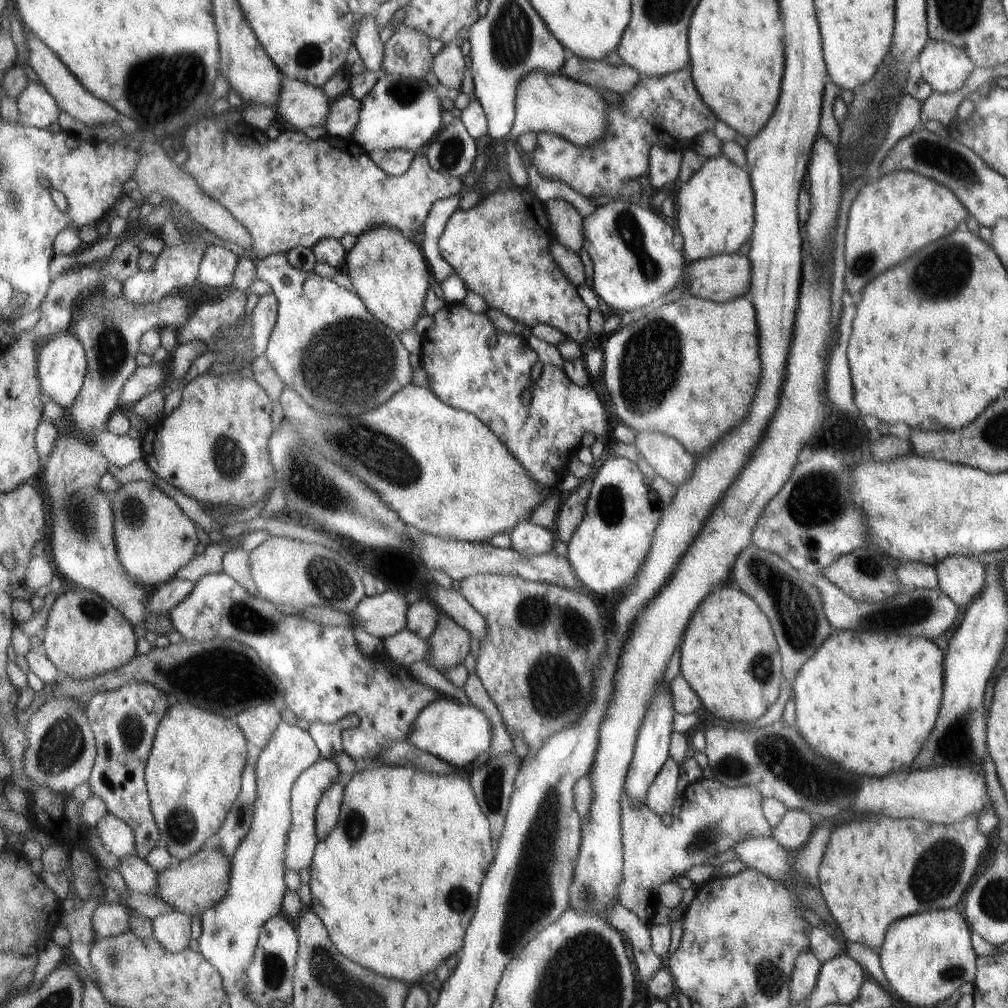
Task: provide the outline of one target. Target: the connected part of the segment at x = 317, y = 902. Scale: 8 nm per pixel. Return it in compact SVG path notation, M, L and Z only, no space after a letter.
M382 762L374 764L369 770L356 771L349 777L348 784L341 823L330 832L329 836L321 840L317 847L310 884L311 892L314 892L313 911L318 912L318 916L322 916L322 920L330 928L330 936L334 936L334 942L338 944L342 954L350 956L357 964L362 964L364 968L370 968L382 976L410 983L412 986L417 985L421 983L422 976L436 972L452 956L463 953L470 926L478 914L483 885L497 860L493 826L485 810L482 809L481 801L478 800L471 771L456 769L454 774L433 774L418 768L393 766Z

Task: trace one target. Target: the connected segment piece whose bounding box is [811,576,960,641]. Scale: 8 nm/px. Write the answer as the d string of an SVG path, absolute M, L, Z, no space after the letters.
M823 576L811 578L814 588L822 598L822 610L826 620L836 631L852 630L876 632L897 637L923 637L934 641L945 634L956 622L960 608L940 588L902 590L894 598L884 602L857 602L830 584Z

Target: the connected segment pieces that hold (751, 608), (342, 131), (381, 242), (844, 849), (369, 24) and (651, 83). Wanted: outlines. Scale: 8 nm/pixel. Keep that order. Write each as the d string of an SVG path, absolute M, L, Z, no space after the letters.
M721 586L698 608L686 632L681 673L716 720L752 723L778 702L783 683L781 655L772 626L752 597Z
M352 93L341 97L332 105L330 116L326 120L326 129L328 135L335 139L341 137L345 140L354 142L354 132L360 124L362 116L362 101L354 98Z
M390 226L374 227L370 232L359 237L360 242L349 253L344 269L349 274L359 296L369 306L370 312L380 321L401 334L404 331L417 330L420 319L426 315L426 300L433 289L433 270L425 256L422 245L416 244L405 236L398 228Z
M872 814L866 815L868 818L856 818L844 826L838 826L832 836L830 836L830 842L828 842L828 848L824 852L824 857L820 862L818 870L818 882L820 882L820 890L823 895L826 907L829 914L838 925L839 930L842 932L845 939L851 943L860 943L870 947L871 949L880 948L884 944L886 932L890 927L890 922L894 920L900 920L904 916L912 916L912 914L921 914L924 912L932 912L932 910L948 910L954 909L957 906L958 901L962 898L964 890L968 888L976 868L978 868L978 862L982 862L984 858L984 852L989 850L990 840L986 834L978 830L978 816L970 816L966 820L960 820L955 824L935 824L926 823L918 819L892 819L888 816Z
M366 15L362 24L358 26L358 35L355 46L364 60L367 70L383 78L389 73L385 71L385 44L380 36L378 22L373 15Z
M692 65L666 76L644 76L639 85L622 99L622 103L620 106L610 104L610 135L606 136L606 140L602 140L602 144L598 144L596 148L580 148L578 144L572 144L570 140L558 134L542 132L551 134L540 134L540 146L534 150L534 154L526 156L528 162L538 168L542 177L552 181L560 180L590 200L630 201L633 196L642 194L643 187L640 178L642 176L650 178L652 168L650 155L654 147L658 145L676 148L693 146L698 136L707 130L714 129L718 120L716 114L702 100L698 92Z

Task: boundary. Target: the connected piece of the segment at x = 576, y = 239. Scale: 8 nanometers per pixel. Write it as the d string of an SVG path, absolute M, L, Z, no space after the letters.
M564 198L551 199L545 207L557 240L580 256L580 251L585 248L586 238L584 218L578 212L578 208Z

